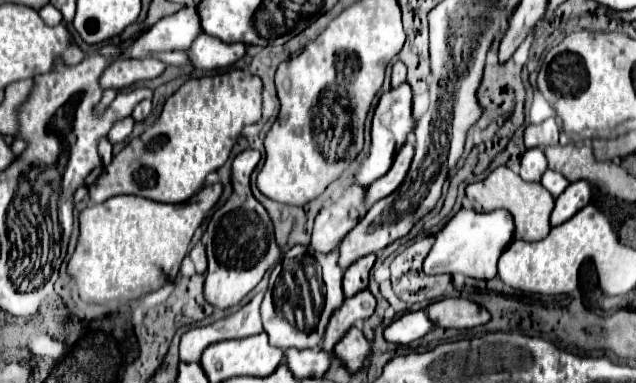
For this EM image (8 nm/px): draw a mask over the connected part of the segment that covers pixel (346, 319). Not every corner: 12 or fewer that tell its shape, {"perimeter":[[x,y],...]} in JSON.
{"perimeter":[[368,289],[346,297],[332,313],[322,349],[332,351],[338,337],[366,321],[376,307]]}

